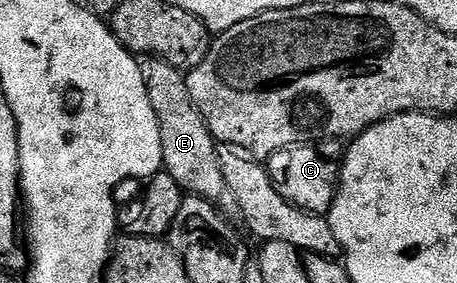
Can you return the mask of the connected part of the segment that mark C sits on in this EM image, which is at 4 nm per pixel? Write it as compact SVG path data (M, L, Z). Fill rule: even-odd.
M336 139L280 149L267 158L268 177L274 183L278 195L282 195L282 199L294 207L307 213L327 215L336 198L336 186L340 184L340 166L345 152L345 146Z

